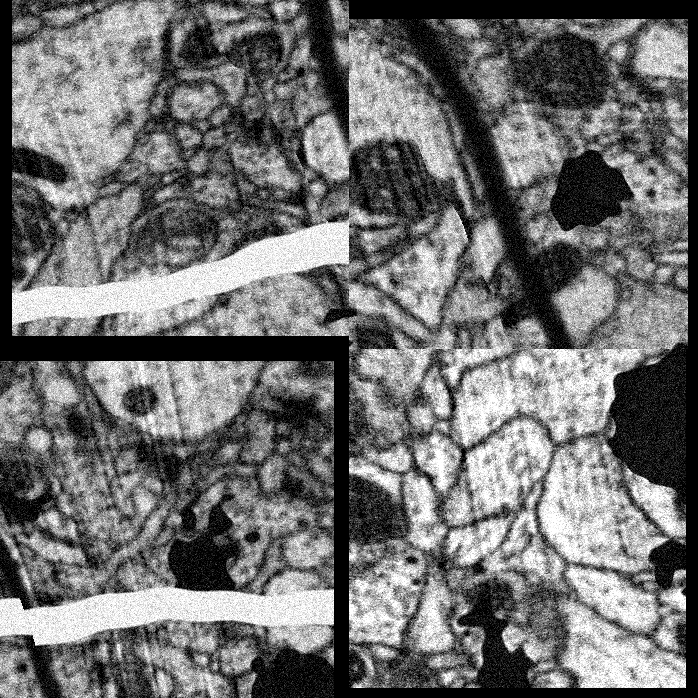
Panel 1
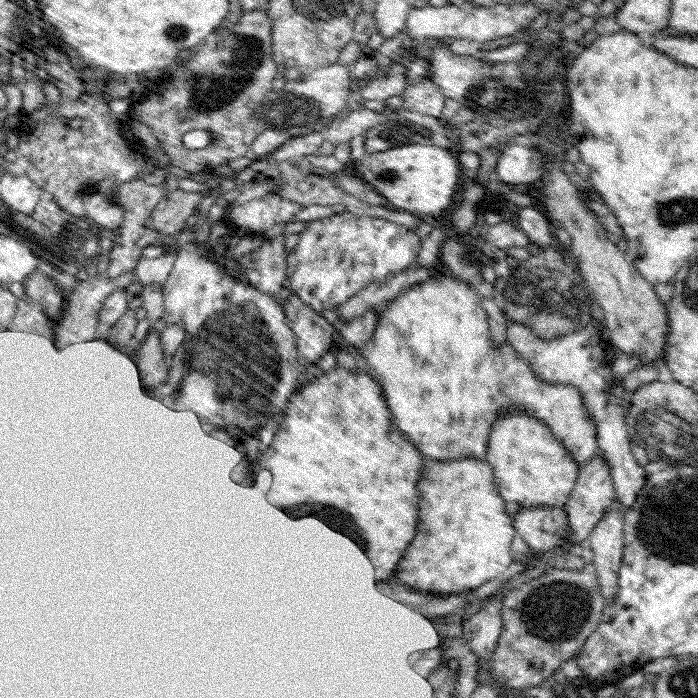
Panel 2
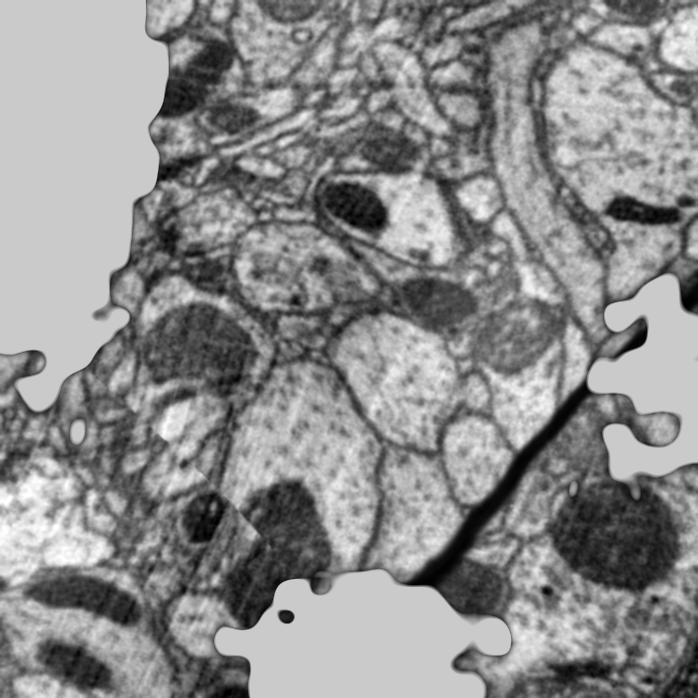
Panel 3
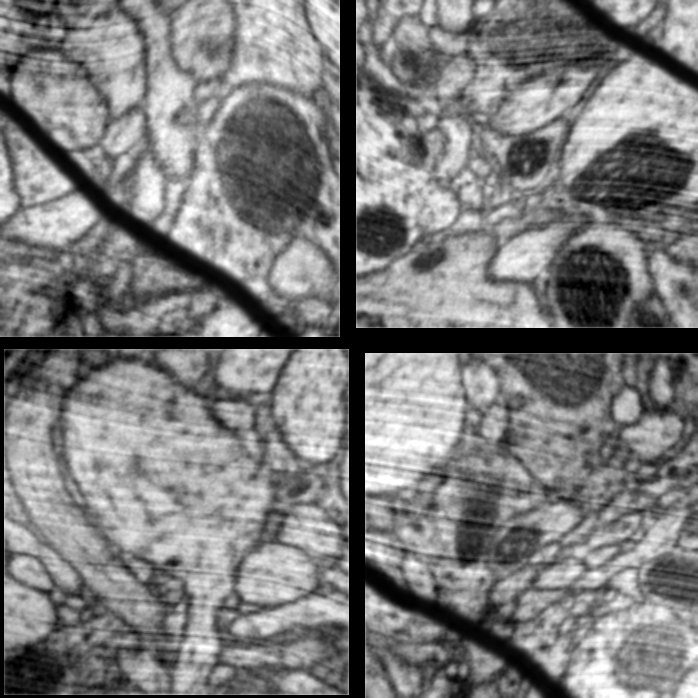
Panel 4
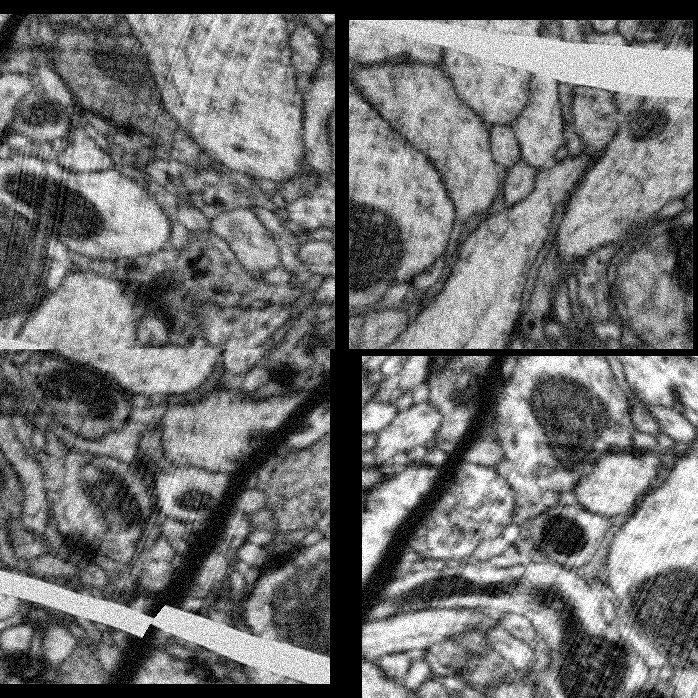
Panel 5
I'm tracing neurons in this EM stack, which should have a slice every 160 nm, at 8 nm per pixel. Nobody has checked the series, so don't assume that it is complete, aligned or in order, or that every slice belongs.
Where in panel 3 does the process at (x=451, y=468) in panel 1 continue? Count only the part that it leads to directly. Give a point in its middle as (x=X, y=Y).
(x=200, y=625)

